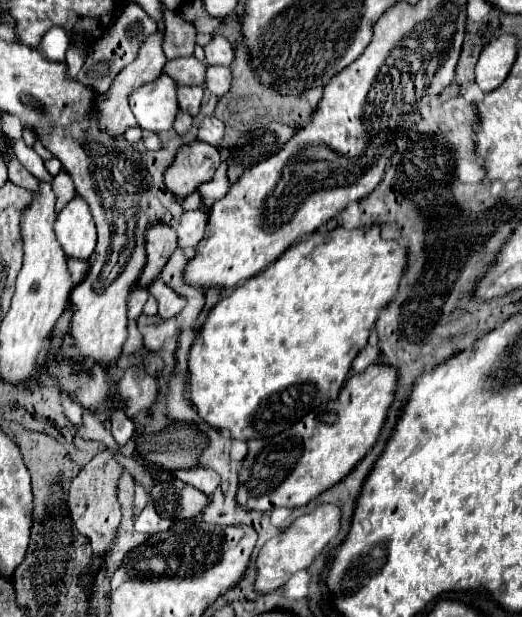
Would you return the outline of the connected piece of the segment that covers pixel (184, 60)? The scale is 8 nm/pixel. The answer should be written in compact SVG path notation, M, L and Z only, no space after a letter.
M181 57L167 61L163 73L169 75L177 85L203 85L205 63L199 63L195 57Z

